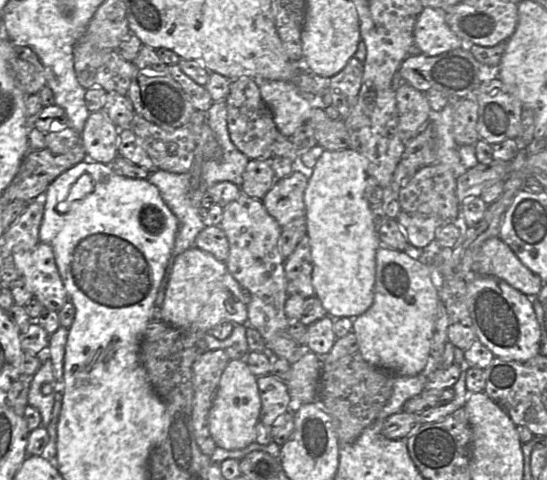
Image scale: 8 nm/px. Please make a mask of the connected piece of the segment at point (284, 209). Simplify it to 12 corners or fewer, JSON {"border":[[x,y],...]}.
{"border":[[308,178],[276,180],[261,200],[281,228],[305,217]]}

